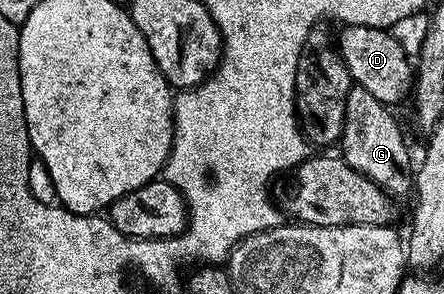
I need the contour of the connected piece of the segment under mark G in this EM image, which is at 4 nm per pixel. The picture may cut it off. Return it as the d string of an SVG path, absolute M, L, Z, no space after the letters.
M352 85L345 108L342 159L369 180L375 181L389 195L410 195L413 190L413 162L411 166L411 154L407 151L407 142L403 139L398 120L391 115L392 107L377 100L377 96L372 96L370 92L365 92L365 88Z

